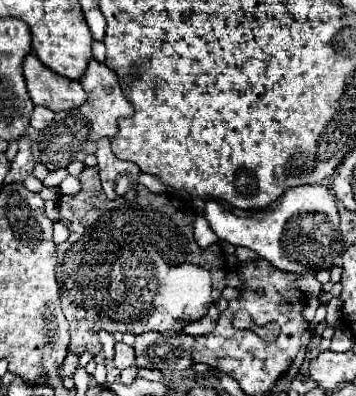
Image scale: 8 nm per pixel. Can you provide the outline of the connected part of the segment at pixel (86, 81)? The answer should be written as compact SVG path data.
M91 59L83 77L81 85L87 91L87 101L73 111L59 111L53 117L53 123L43 129L37 137L37 161L47 165L47 169L67 167L71 161L83 161L89 153L95 153L97 139L101 137L115 137L117 133L117 119L131 115L133 107L131 101L125 97L119 85L119 77L113 69L105 63Z

